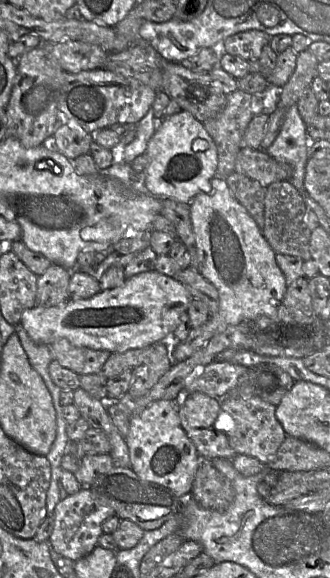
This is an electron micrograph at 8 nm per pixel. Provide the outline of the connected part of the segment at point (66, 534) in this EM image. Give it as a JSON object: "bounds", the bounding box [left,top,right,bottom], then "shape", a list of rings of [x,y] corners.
{"bounds":[48,488,114,562],"shape":[[[81,488],[57,503],[53,531],[48,543],[58,554],[75,562],[91,553],[98,545],[98,538],[104,533],[102,523],[114,515],[114,509],[102,504],[101,499],[91,489]]]}

